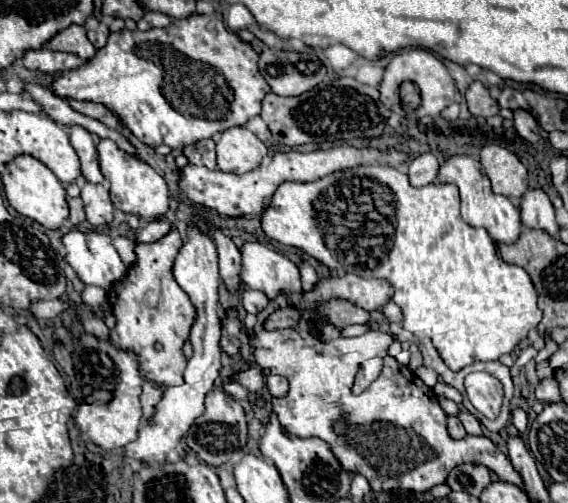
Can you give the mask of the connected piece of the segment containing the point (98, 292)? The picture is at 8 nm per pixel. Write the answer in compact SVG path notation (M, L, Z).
M86 285L86 289L82 291L82 301L84 301L84 305L102 307L104 303L108 303L108 293L106 293L102 287Z

